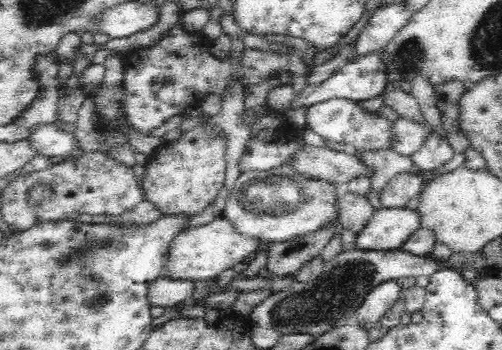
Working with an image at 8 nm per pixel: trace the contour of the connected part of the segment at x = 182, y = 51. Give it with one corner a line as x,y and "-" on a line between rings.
181,22
171,28
154,46
142,49
134,49
128,52
122,60
125,64
125,72
122,78
124,83
124,107
123,116
128,119
130,127
140,131
143,135
164,124
168,118
183,114
187,106
198,106
200,102
210,94
222,95
233,79
232,58
220,60
210,53
211,43
204,35
198,32
188,34
182,27

